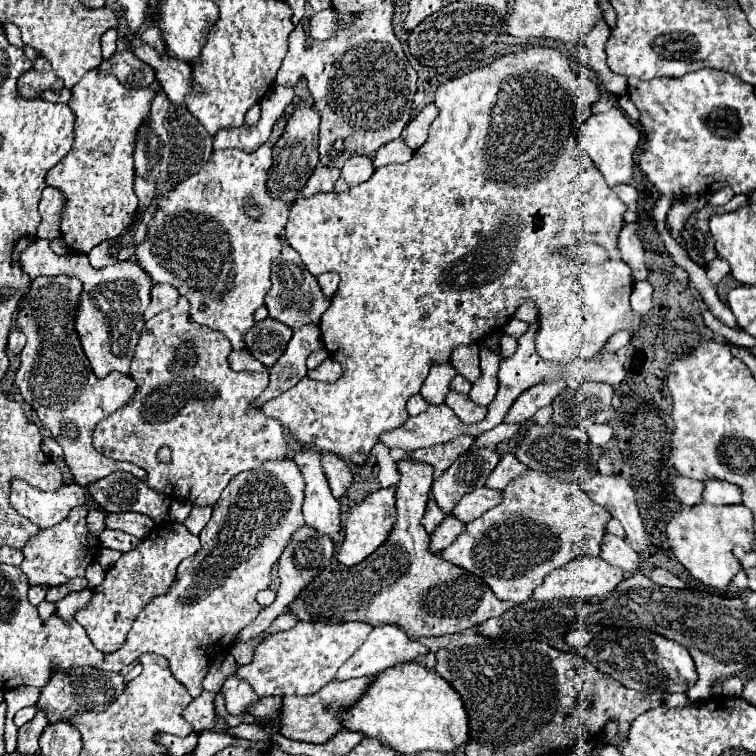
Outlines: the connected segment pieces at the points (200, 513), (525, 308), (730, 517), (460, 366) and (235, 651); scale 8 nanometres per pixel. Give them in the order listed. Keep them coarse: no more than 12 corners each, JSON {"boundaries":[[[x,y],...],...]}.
{"boundaries":[[[192,509],[184,525],[200,535],[212,509]],[[532,299],[518,307],[514,317],[530,323],[538,319],[538,307]],[[744,505],[674,513],[666,535],[694,579],[726,589],[754,547]],[[456,347],[452,365],[470,383],[482,377],[478,347]],[[260,637],[232,645],[230,653],[238,665],[252,661],[252,651]]]}

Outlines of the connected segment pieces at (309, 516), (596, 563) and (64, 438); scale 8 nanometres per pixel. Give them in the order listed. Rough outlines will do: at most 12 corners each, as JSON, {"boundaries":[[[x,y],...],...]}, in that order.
{"boundaries":[[[320,453],[294,461],[306,479],[306,525],[340,535],[340,503],[328,487]],[[602,557],[554,569],[532,599],[604,597],[624,573]],[[36,277],[14,385],[62,445],[78,485],[114,471],[96,425],[136,393],[98,379],[76,333],[82,281]]]}

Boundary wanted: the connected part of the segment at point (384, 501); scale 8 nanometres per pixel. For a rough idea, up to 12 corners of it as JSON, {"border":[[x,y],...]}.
{"border":[[396,487],[380,489],[346,519],[338,561],[352,567],[396,525]]}

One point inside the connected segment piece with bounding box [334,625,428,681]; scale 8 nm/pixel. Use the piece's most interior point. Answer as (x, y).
(388, 645)

